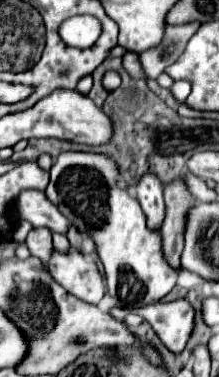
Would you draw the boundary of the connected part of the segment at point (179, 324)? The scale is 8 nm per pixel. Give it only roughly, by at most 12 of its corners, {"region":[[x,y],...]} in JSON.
{"region":[[185,299],[143,309],[114,307],[141,315],[169,351],[185,349],[195,311]]}

